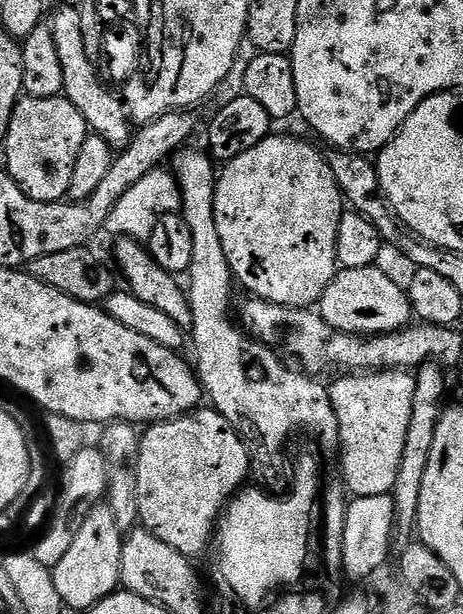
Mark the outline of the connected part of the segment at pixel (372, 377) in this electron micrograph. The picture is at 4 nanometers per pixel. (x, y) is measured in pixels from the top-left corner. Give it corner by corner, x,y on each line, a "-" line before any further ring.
405,370
352,372
329,385
338,422
342,476
347,491
357,498
387,497
395,486
408,436
415,395
414,374

